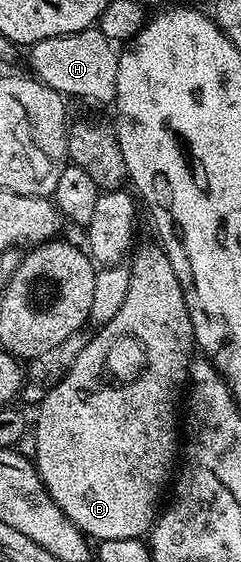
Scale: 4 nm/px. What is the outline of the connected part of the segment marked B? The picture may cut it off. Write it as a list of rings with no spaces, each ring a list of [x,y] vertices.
[[[156,241],[145,242],[132,251],[131,261],[128,263],[129,283],[127,284],[127,297],[123,300],[119,312],[111,316],[107,325],[96,331],[94,338],[86,341],[83,352],[75,360],[69,371],[41,397],[37,410],[37,458],[35,465],[40,473],[50,496],[68,518],[86,534],[90,539],[101,541],[103,539],[133,539],[144,537],[153,527],[161,503],[163,490],[175,470],[175,463],[179,458],[179,414],[177,418],[177,405],[182,405],[183,391],[189,381],[189,368],[191,359],[195,354],[193,341],[193,325],[191,316],[187,312],[187,304],[183,296],[183,288],[179,284],[179,276],[175,276],[175,268],[171,268],[171,260]]]

